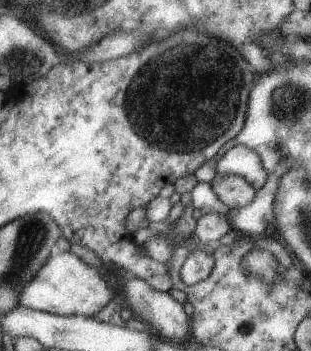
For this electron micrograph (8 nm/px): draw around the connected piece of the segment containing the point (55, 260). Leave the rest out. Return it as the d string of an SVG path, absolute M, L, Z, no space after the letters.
M55 249L33 280L21 290L19 304L27 308L55 315L93 317L116 294L116 288L108 282L99 270L87 266L73 252Z

